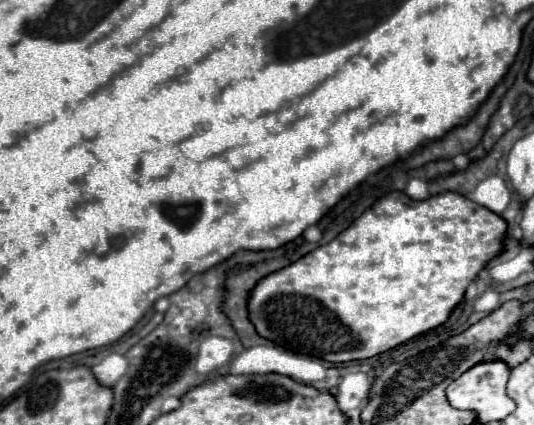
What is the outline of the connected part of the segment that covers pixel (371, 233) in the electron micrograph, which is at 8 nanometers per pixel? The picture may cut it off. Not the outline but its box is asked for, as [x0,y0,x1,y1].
[248,192,506,364]

